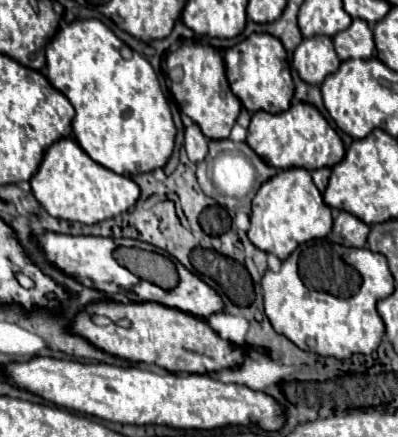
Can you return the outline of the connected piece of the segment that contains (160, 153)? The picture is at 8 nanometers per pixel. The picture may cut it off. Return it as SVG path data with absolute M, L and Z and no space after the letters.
M87 18L87 20L75 20L71 22L69 26L65 28L59 28L57 34L51 38L51 42L47 44L47 78L49 82L61 92L67 96L67 100L73 104L75 108L75 118L73 118L73 134L75 134L75 140L79 142L79 146L101 166L117 172L117 174L141 174L141 172L151 172L153 168L163 168L173 152L173 146L175 146L175 124L173 124L173 118L171 118L171 110L169 110L169 104L167 104L167 98L163 96L161 92L161 86L159 86L159 80L157 80L157 74L153 72L153 66L149 64L149 60L145 56L141 56L139 52L133 52L131 58L125 58L121 54L121 48L123 48L123 42L97 18Z

